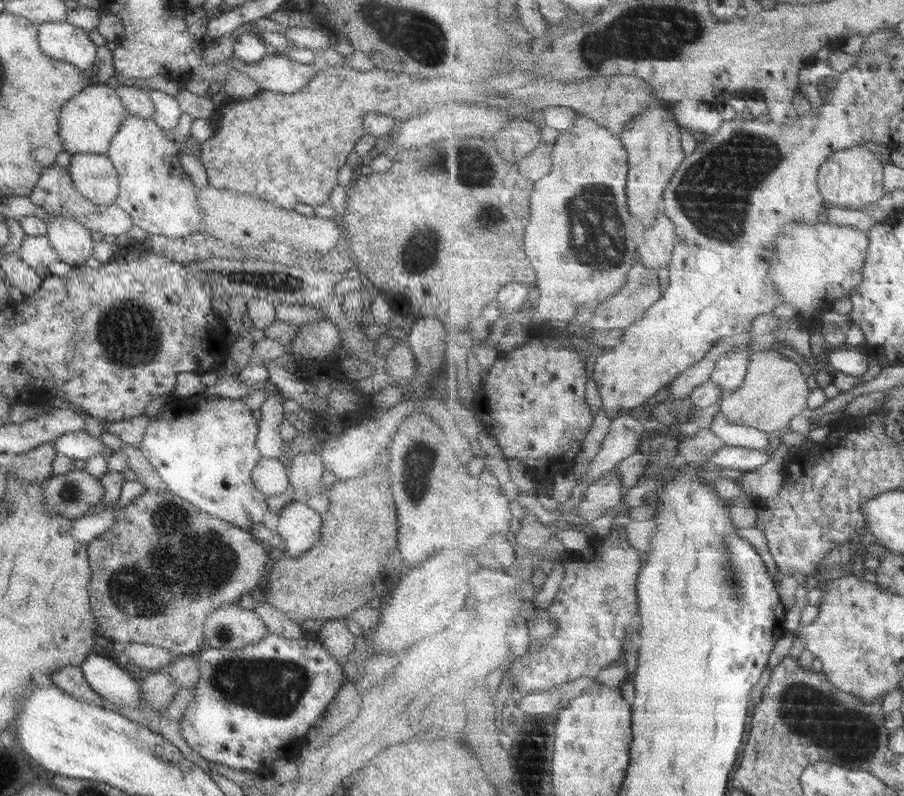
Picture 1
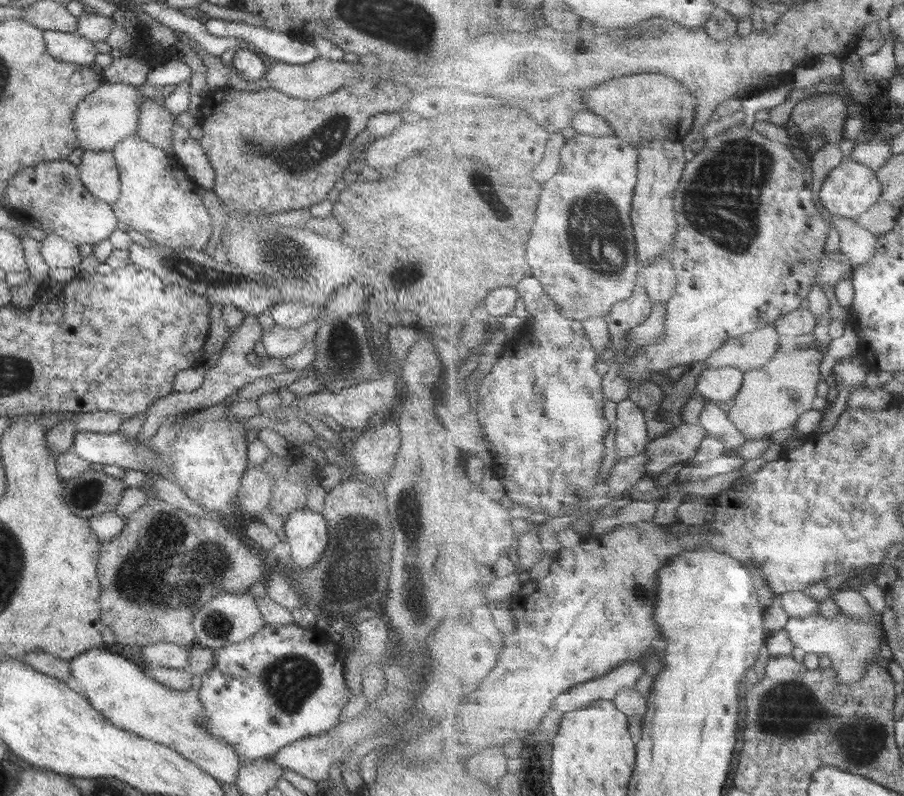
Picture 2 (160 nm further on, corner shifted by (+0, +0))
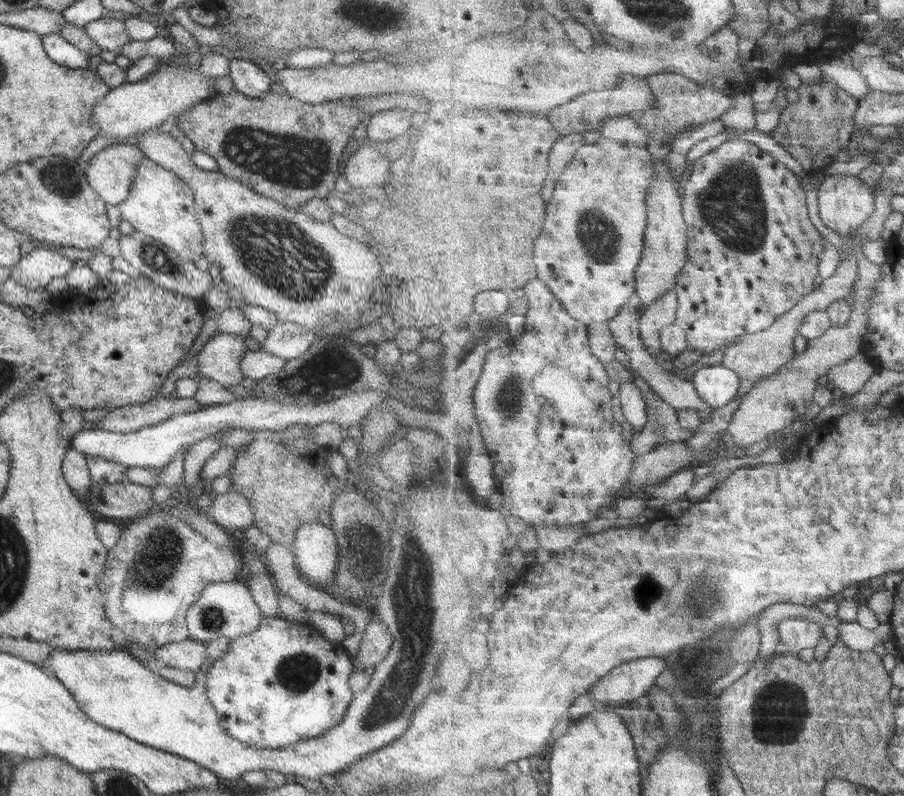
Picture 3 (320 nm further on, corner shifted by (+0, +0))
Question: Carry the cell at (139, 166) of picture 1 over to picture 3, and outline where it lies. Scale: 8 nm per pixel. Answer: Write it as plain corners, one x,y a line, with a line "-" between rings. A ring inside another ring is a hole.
144,157
137,165
136,175
132,180
129,194
121,204
117,205
117,208
120,216
127,220
135,231
157,239
161,244
168,246
179,258
186,259
187,262
195,262
202,255
203,235
190,188
172,172
161,168
161,166
151,162
148,158

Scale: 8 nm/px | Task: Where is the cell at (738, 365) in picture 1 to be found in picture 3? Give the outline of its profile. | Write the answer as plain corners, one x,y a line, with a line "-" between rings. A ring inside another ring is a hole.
725,365
703,367
695,373
694,385
713,409
727,407
739,394
740,375

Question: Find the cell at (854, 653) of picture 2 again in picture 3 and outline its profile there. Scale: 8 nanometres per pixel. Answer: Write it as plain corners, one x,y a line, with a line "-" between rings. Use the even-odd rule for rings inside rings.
786,618
778,622
777,630
780,642
790,651
795,652
803,648
816,648
823,636
823,628
818,622
808,618

